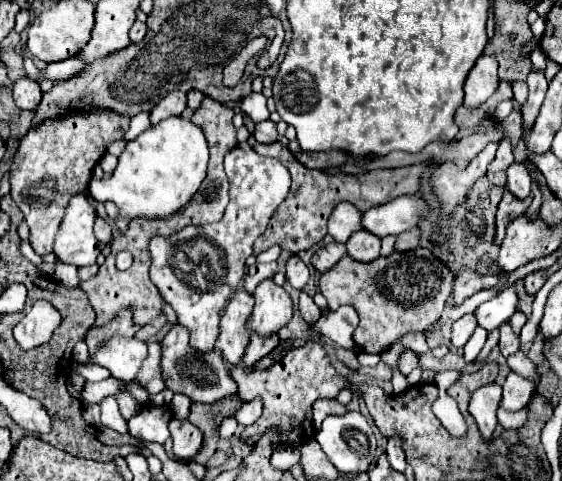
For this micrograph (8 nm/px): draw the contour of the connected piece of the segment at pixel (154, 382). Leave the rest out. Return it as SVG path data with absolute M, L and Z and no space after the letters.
M150 341L148 343L148 357L144 359L140 371L136 373L136 383L140 383L148 395L154 395L164 389L162 375L160 375L160 343Z

